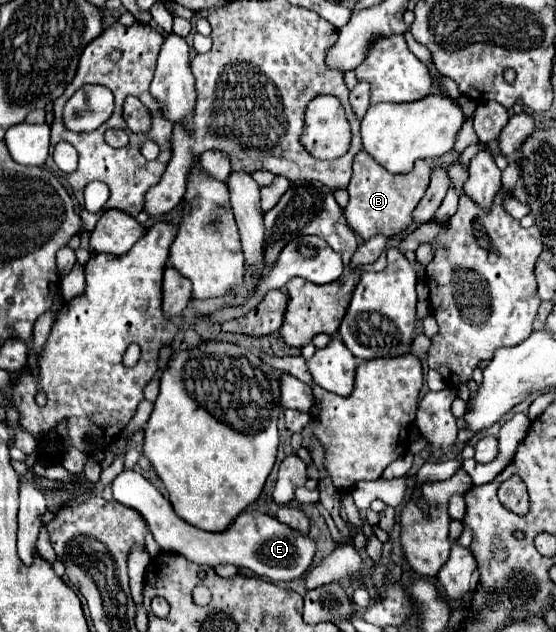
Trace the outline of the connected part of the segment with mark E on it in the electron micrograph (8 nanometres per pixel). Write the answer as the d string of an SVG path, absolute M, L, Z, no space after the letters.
M122 471L120 475L116 475L116 479L112 481L112 495L118 503L136 509L146 519L150 533L164 551L178 553L198 565L236 565L250 569L256 575L270 577L272 581L292 581L304 575L316 551L316 545L308 535L294 533L274 517L258 511L240 513L222 533L208 533L196 529L190 523L182 521L174 513L170 501L164 499L162 493L138 471Z

